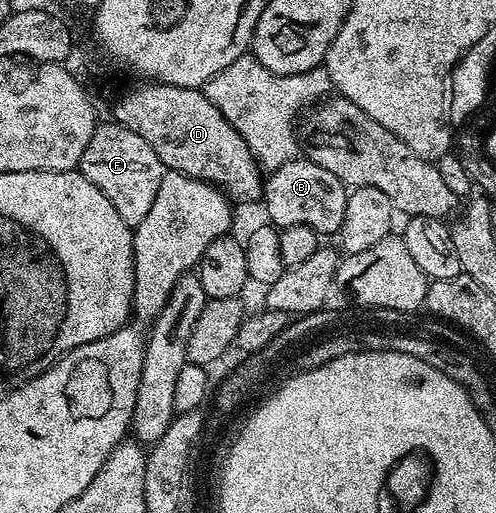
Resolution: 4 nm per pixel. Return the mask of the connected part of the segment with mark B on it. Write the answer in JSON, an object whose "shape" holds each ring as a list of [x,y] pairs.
{"shape":[[[297,155],[292,161],[283,163],[267,174],[262,206],[268,212],[267,220],[280,229],[305,225],[321,235],[336,235],[339,234],[342,219],[346,216],[349,192],[349,186],[340,182],[338,175],[326,171],[326,167],[318,167],[318,163],[309,161],[303,155]]]}

